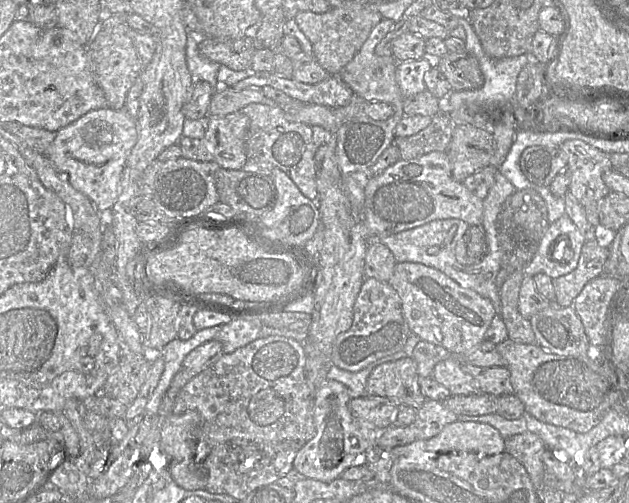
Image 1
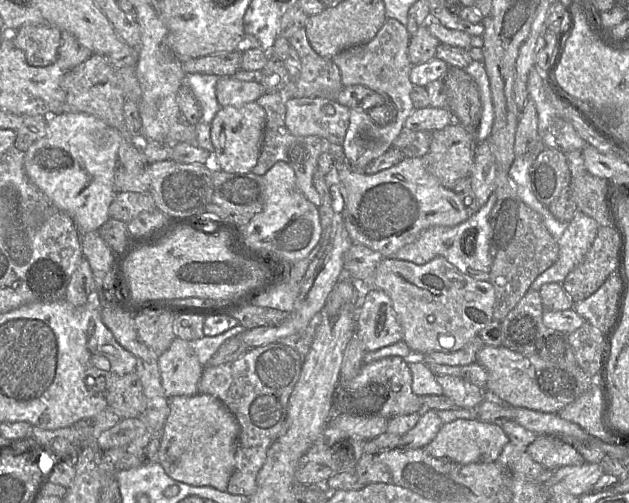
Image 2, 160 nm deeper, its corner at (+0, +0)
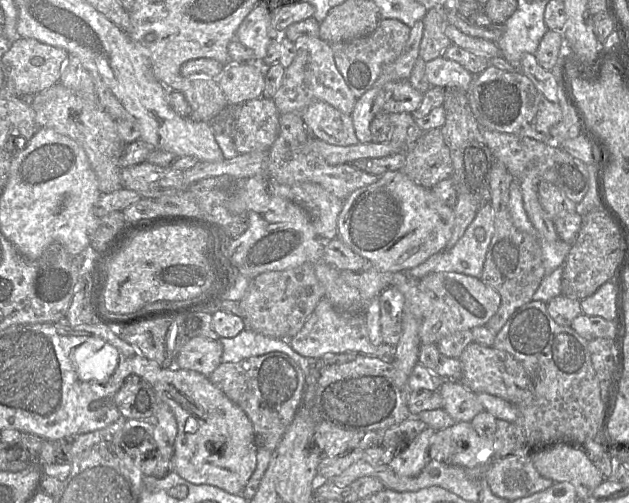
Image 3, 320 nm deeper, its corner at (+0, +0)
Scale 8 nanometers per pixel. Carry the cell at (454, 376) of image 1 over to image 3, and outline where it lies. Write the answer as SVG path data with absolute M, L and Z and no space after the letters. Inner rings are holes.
M443 380L439 393L443 400L443 409L455 422L471 422L484 410L477 394L466 388L460 381Z

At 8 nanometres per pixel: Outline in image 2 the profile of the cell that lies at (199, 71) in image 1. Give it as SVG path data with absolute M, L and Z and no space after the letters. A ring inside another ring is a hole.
M189 73L185 75L184 84L194 93L202 110L199 122L210 124L221 106L216 98L216 84L219 77L212 74Z

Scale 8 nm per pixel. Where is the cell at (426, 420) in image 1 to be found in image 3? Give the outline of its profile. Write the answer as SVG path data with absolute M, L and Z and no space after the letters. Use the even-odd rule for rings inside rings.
M426 427L414 441L391 460L389 466L399 476L415 477L430 461L429 448L435 431Z

